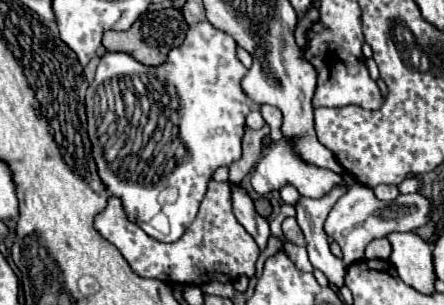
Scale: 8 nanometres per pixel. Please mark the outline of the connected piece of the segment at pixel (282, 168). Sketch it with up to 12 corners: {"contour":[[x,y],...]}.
{"contour":[[288,138],[264,148],[250,182],[260,196],[290,184],[306,198],[322,198],[342,182],[312,168]]}

